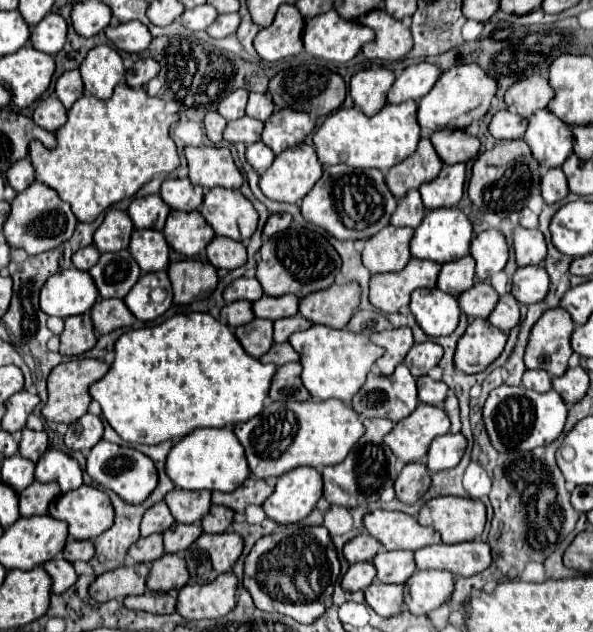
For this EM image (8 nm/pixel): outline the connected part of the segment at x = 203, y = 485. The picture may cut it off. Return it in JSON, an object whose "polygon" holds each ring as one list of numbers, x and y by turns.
{"polygon":[[198,429,190,437,182,437,166,457,166,473,178,489,234,491,250,473,244,449,230,429]]}

